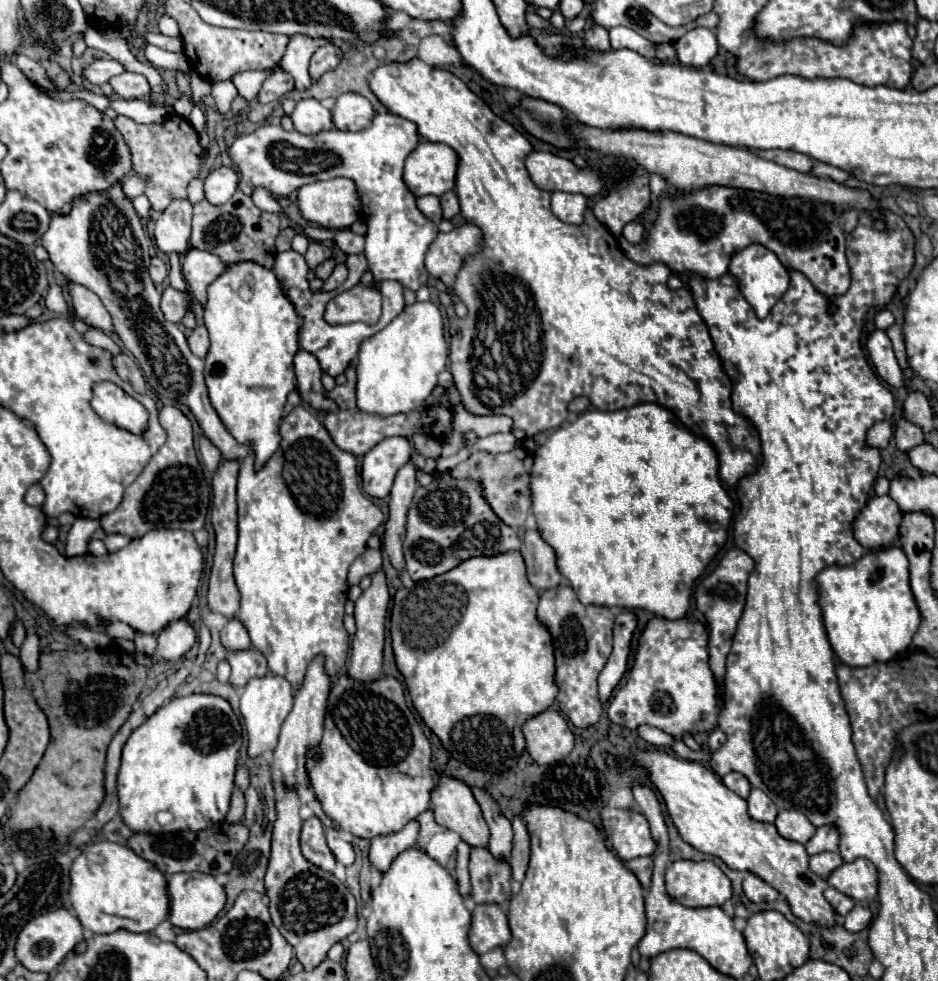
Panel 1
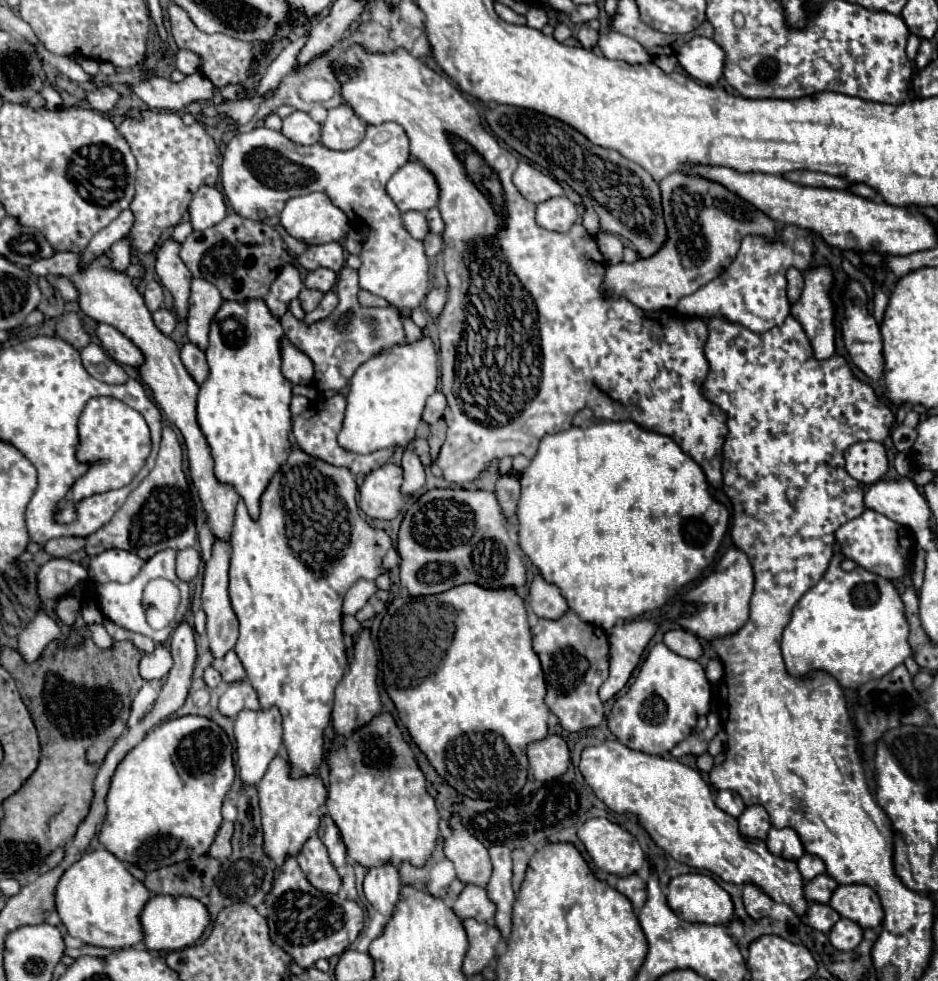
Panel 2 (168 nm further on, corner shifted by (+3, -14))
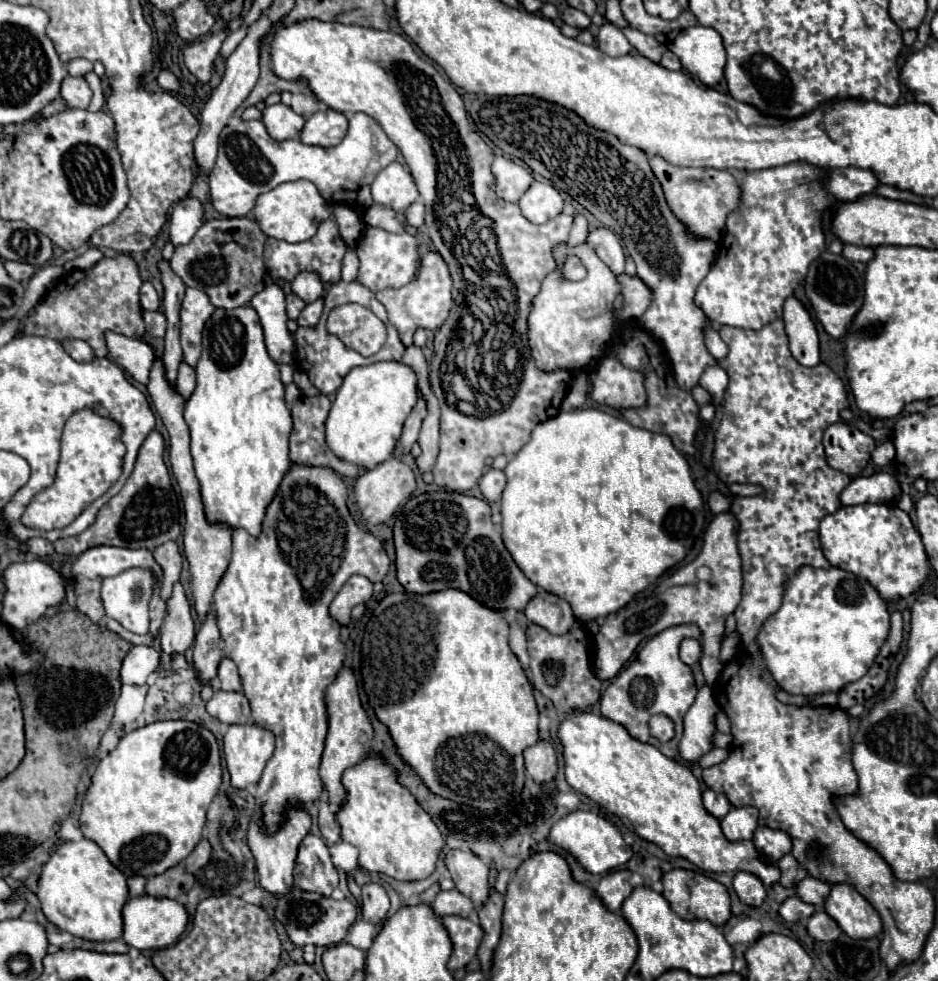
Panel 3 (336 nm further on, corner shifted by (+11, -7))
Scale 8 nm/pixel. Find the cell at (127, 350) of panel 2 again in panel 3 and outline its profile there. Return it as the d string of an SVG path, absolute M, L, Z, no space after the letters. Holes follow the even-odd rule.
M105 331L105 341L107 341L109 359L117 363L121 369L125 369L135 381L147 385L149 369L155 357L153 349L139 339L131 339L127 335L113 331Z

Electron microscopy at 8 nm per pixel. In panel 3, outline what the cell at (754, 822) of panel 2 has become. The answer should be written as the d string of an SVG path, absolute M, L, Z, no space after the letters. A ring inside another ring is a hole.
M731 807L731 811L721 819L723 835L729 841L753 839L753 831L759 825L759 811L755 807Z

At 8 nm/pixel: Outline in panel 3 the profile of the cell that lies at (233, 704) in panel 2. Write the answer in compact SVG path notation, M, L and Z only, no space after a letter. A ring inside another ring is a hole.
M215 691L207 703L207 711L227 725L251 723L251 707L241 691Z

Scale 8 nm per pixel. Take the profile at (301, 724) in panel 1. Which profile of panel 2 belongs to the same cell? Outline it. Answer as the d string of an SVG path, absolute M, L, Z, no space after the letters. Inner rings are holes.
M277 756L267 768L263 780L257 784L263 824L263 850L277 868L281 868L289 856L297 856L305 840L317 832L321 822L321 806L327 798L327 790L317 774L295 780L289 776L289 768L291 766L287 758Z

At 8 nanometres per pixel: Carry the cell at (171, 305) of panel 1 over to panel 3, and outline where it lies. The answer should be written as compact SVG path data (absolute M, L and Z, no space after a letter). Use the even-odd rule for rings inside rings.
M143 311L143 321L145 321L147 333L151 337L163 337L165 335L167 319L165 319L163 311Z

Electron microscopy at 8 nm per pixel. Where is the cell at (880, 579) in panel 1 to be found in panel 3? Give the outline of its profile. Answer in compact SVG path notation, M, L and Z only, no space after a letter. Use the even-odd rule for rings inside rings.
M809 565L801 567L787 583L781 609L771 615L759 637L759 649L771 671L773 679L791 695L819 695L819 693L837 693L847 683L859 681L879 655L881 645L889 635L889 611L887 601L871 587L867 579L861 579L839 567L813 569Z

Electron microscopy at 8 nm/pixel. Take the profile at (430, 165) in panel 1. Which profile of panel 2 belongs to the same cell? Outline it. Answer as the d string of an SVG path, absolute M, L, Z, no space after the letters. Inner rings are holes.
M411 160L403 168L399 168L387 182L385 192L391 196L401 212L425 212L439 200L435 178L431 178L431 174L427 174L427 170L423 170L417 160Z

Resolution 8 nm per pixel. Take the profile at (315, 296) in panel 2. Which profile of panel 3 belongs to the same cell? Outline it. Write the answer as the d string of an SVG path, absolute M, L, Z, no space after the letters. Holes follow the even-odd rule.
M295 293L287 295L287 315L289 315L289 319L297 319L303 307L305 307L303 299L299 299Z

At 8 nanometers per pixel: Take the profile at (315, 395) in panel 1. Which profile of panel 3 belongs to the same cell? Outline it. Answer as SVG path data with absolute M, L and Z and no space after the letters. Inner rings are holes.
M269 283L261 293L257 293L249 303L261 319L265 331L265 345L271 359L279 365L293 363L295 343L287 329L285 313L285 293L279 283Z

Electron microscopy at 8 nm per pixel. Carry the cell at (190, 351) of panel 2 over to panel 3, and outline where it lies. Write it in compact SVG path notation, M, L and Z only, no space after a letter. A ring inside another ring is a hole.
M181 361L179 371L177 371L177 381L175 381L175 385L177 385L177 391L179 391L185 399L191 397L191 393L193 393L193 389L195 389L195 369L193 369L189 363Z

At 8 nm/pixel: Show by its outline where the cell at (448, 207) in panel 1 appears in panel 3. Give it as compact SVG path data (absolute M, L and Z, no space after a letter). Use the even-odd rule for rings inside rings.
M413 203L407 211L405 211L405 215L407 215L407 223L409 225L413 225L413 227L423 227L423 223L425 223L425 207L423 207L423 203Z

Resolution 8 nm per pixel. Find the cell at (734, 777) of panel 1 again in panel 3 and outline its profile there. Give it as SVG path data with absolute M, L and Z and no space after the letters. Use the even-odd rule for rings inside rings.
M705 789L705 793L703 793L703 805L717 819L721 819L723 815L727 815L727 811L731 809L729 799L721 791L711 791L711 789Z

